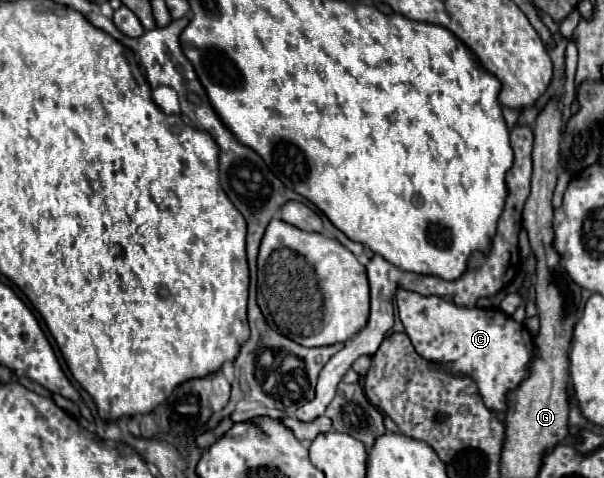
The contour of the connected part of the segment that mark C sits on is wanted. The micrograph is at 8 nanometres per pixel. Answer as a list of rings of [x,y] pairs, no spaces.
[[[406,290],[396,292],[396,304],[406,334],[420,356],[438,362],[448,372],[470,376],[490,410],[506,410],[506,394],[528,376],[528,364],[532,362],[534,342],[524,324],[514,322],[502,310],[460,308],[444,298],[424,298]]]

